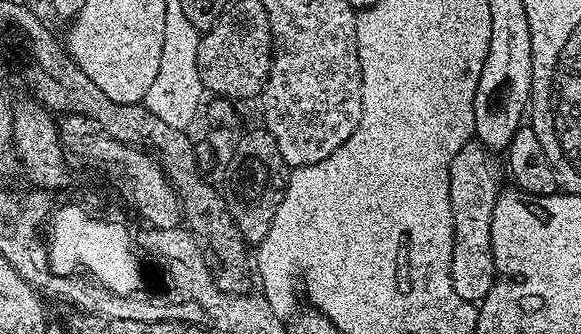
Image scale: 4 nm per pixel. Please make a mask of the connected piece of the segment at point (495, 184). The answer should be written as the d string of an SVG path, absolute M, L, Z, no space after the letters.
M473 139L466 142L462 151L458 151L450 163L450 203L454 215L450 277L454 291L458 291L462 299L473 303L483 301L484 296L494 287L498 276L492 250L492 220L496 195L502 188L502 165L495 160L499 161L491 149Z

